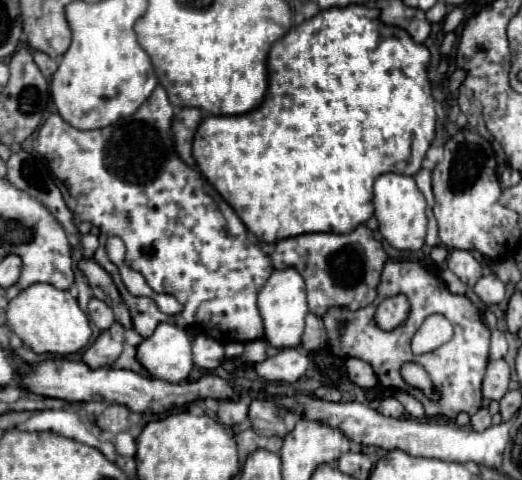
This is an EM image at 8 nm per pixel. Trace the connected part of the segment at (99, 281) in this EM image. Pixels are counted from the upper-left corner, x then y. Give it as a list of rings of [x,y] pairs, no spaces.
[[[81,261],[79,263],[79,269],[87,275],[89,279],[89,285],[93,289],[93,295],[97,299],[103,299],[115,313],[115,319],[125,327],[125,329],[133,329],[133,323],[131,323],[131,315],[129,315],[129,309],[127,305],[123,303],[117,287],[113,285],[109,273],[105,273],[95,261]]]

